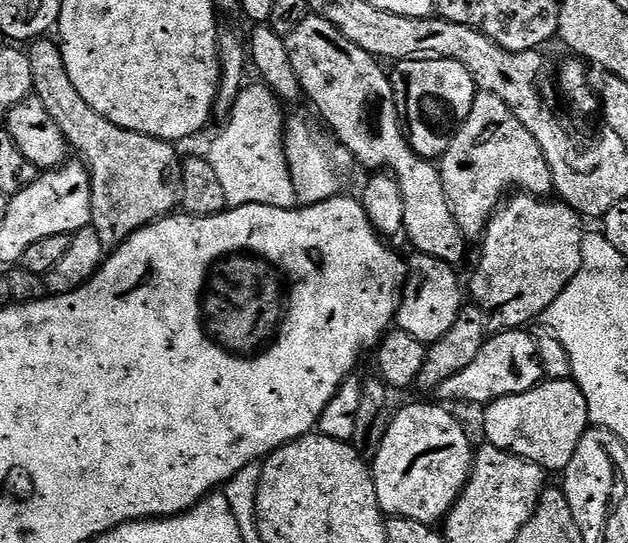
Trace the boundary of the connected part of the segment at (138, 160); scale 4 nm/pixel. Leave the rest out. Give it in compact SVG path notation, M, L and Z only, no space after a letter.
M37 39L31 42L27 50L30 59L30 75L32 76L32 93L42 104L46 111L58 123L58 128L63 131L69 146L76 149L79 160L88 169L92 176L90 179L90 228L98 231L98 239L106 247L120 245L130 235L134 235L139 229L145 229L153 221L169 216L177 208L180 200L180 167L182 164L181 154L176 154L177 146L170 141L163 141L157 137L151 137L138 131L130 131L110 123L78 91L74 91L74 82L70 80L70 74L66 71L66 59L62 59L62 51L59 44L52 39Z

